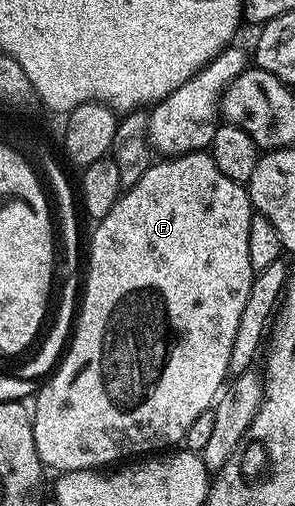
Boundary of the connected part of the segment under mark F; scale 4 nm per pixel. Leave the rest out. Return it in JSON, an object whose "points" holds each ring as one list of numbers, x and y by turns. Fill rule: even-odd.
{"points":[[191,151,187,155,173,155,152,162,145,177,130,184,119,196,113,209,109,209,109,213,105,213,105,217,94,224,91,256,88,259,86,256,85,259,87,284,83,287,83,297,81,293,70,340,57,366,46,376,33,399,33,441,37,445,37,453,44,468,51,470,52,467,55,473,93,471,132,457,166,452,186,440,189,425,193,425,193,421,197,421,201,413,212,410,229,379,229,359,237,337,237,325,241,325,241,312,245,310,245,301,249,301,249,289,257,274,249,261,249,221,252,214,253,208,246,186,225,177,225,173,217,169,213,157,207,151]]}

